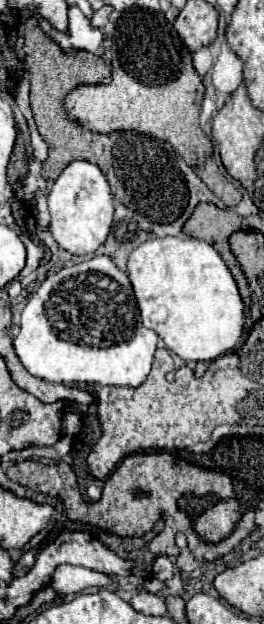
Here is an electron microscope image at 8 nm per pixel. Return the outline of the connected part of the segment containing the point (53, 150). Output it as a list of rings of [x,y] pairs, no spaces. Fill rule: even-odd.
[[[28,18],[24,22],[24,52],[24,64],[30,78],[30,106],[38,132],[48,144],[48,158],[42,166],[44,180],[56,180],[60,172],[74,160],[94,162],[104,172],[114,198],[120,204],[132,206],[132,210],[146,216],[154,226],[158,238],[182,238],[182,226],[198,202],[214,202],[220,208],[226,208],[224,202],[208,190],[208,186],[192,172],[190,166],[186,166],[186,162],[176,152],[166,151],[170,148],[166,148],[164,142],[138,132],[114,132],[110,136],[94,134],[66,116],[66,110],[62,106],[68,92],[82,84],[108,84],[112,80],[110,68],[100,58],[86,50],[80,50],[76,54],[64,52],[40,30],[36,18]],[[120,186],[124,186],[124,196],[120,194]]]

